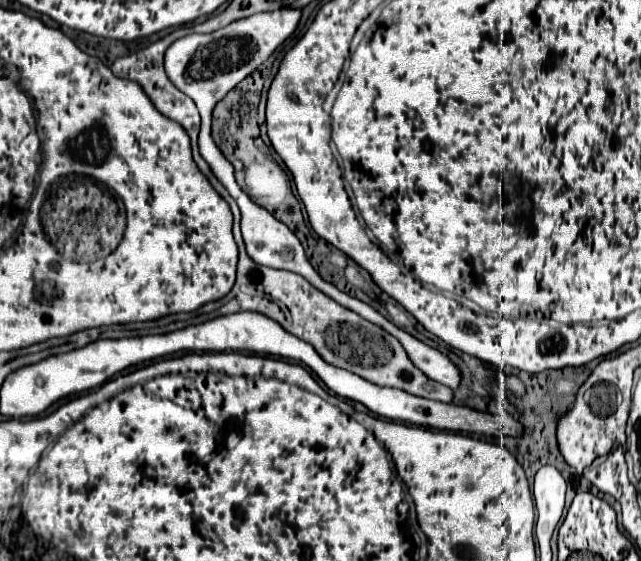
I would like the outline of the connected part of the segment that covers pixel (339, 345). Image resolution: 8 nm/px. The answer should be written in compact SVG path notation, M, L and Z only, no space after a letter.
M269 268L269 286L263 286L257 290L241 290L217 312L235 314L243 310L255 310L269 316L293 336L309 342L325 362L339 366L343 370L349 370L377 386L393 386L409 394L429 398L429 400L439 400L439 402L451 402L453 398L451 388L429 380L421 370L413 366L403 346L391 334L367 322L365 318L357 316L355 312L343 308L341 304L337 304L335 300L319 292L315 286L311 286L299 274Z

